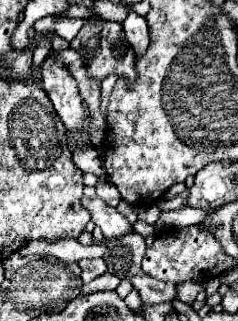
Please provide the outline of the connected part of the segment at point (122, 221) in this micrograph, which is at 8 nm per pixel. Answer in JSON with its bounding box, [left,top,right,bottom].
[81,196,133,238]

